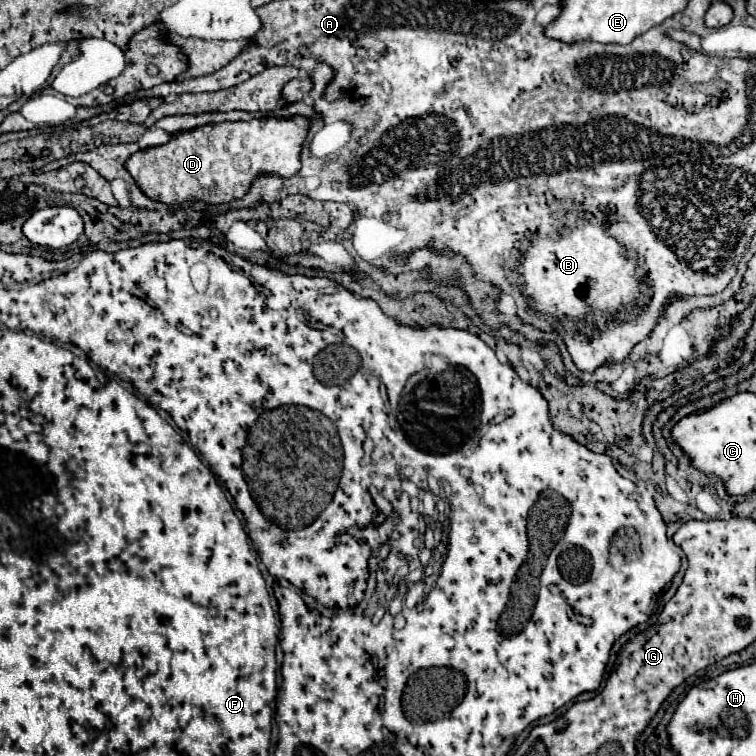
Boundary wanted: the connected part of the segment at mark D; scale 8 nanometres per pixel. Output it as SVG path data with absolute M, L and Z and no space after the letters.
M303 117L209 123L191 131L175 133L163 145L133 153L125 161L125 169L147 197L165 205L177 205L183 201L225 205L233 199L243 199L253 181L261 175L295 175L301 169L299 153L307 137L307 129L309 123Z

